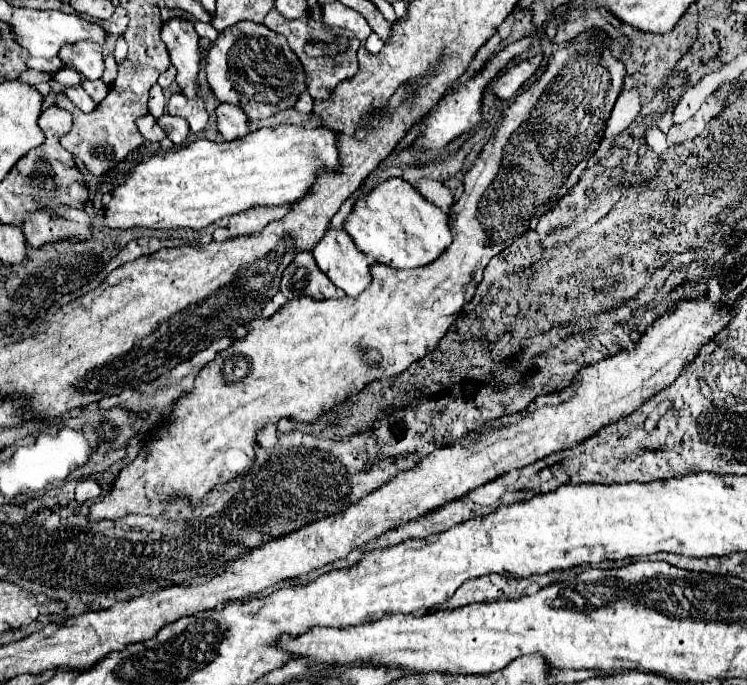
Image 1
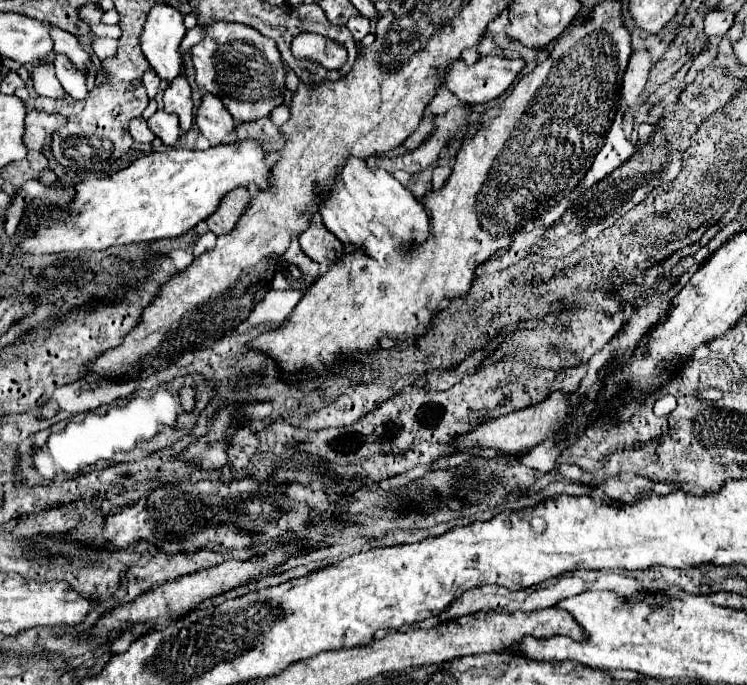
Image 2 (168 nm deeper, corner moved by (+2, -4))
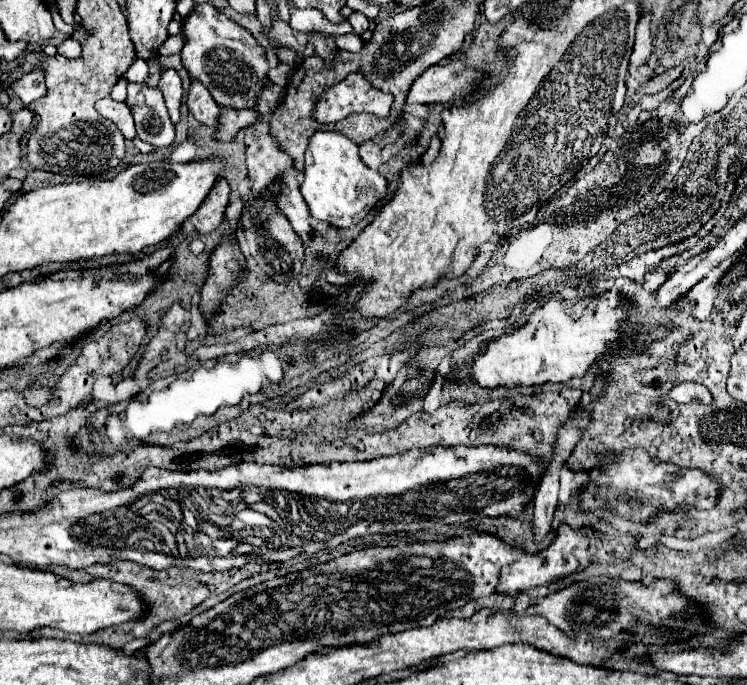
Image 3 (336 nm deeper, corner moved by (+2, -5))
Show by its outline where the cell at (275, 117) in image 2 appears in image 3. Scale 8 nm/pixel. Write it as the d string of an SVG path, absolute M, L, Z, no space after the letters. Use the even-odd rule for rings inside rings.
M229 108L221 110L221 120L219 120L219 130L217 130L217 138L219 140L231 140L241 128L251 126L259 120L257 110L249 108L249 110L241 110L241 112L233 112Z

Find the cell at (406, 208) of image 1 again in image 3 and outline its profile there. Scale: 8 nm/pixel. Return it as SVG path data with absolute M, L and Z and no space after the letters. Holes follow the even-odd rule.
M315 132L305 152L305 180L301 182L301 194L309 204L311 216L319 222L327 222L335 228L351 228L361 222L387 196L387 180L377 170L365 166L359 156L357 144L353 144L341 132Z

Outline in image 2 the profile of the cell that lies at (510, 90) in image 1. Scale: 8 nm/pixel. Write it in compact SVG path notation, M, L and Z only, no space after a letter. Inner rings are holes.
M487 55L481 57L477 63L473 63L471 67L457 59L453 65L449 65L449 69L441 75L441 85L445 85L459 101L463 103L487 103L495 97L499 97L517 77L517 73L525 67L523 59L505 59L505 57L497 57L497 55Z

